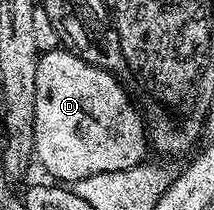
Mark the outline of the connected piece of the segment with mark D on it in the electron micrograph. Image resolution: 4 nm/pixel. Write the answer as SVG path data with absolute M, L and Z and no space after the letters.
M54 49L46 51L38 58L37 72L35 73L35 129L33 130L33 154L36 162L42 163L51 174L54 180L62 184L71 185L80 179L86 179L99 173L111 173L112 171L126 171L132 167L138 166L146 158L145 147L147 151L147 127L143 122L143 115L135 108L129 107L129 99L121 92L122 84L110 72L98 69L91 65L85 59L81 59L74 51L68 49Z

